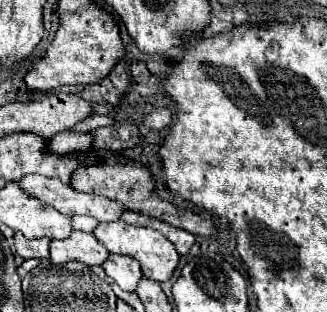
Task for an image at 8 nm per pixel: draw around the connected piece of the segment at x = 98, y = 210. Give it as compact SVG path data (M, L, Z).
M30 175L16 181L24 193L30 193L30 197L38 197L38 201L44 201L46 205L52 205L60 213L66 213L68 217L74 215L90 215L96 217L100 223L104 221L118 221L124 207L118 205L118 201L78 193L70 185L64 185L58 179L42 177L42 175Z

